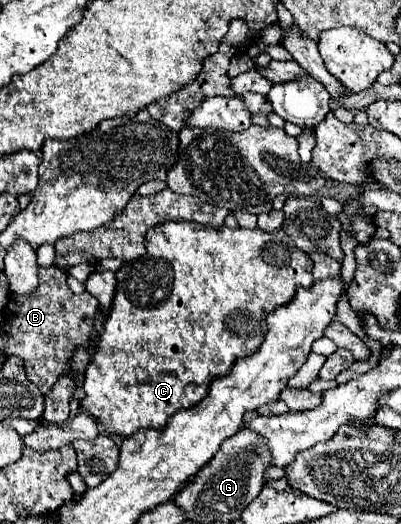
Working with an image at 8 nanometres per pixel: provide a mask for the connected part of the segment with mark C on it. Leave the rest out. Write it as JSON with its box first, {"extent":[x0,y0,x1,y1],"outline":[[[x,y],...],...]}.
{"extent":[81,221,313,435],"outline":[[[165,221],[161,225],[155,225],[147,231],[145,235],[145,259],[137,261],[137,265],[133,263],[133,267],[127,263],[121,265],[121,269],[115,273],[117,279],[117,287],[115,287],[115,297],[113,297],[113,305],[107,313],[107,319],[103,323],[103,331],[99,333],[97,339],[97,349],[85,369],[83,375],[83,391],[85,397],[81,399],[81,407],[93,415],[95,419],[99,419],[103,423],[103,427],[109,433],[117,433],[117,435],[131,435],[139,429],[163,429],[167,419],[187,407],[197,405],[209,391],[209,385],[213,379],[223,377],[229,373],[229,369],[233,367],[233,363],[239,357],[251,355],[253,351],[259,349],[259,345],[265,339],[267,333],[267,325],[265,325],[265,317],[275,311],[279,305],[287,305],[297,287],[299,285],[311,285],[313,283],[313,275],[311,275],[311,267],[313,261],[307,257],[307,253],[299,251],[291,239],[279,229],[273,233],[265,233],[261,229],[229,229],[229,227],[221,227],[221,229],[211,229],[211,227],[203,227],[197,223],[177,223],[177,221]]]}

